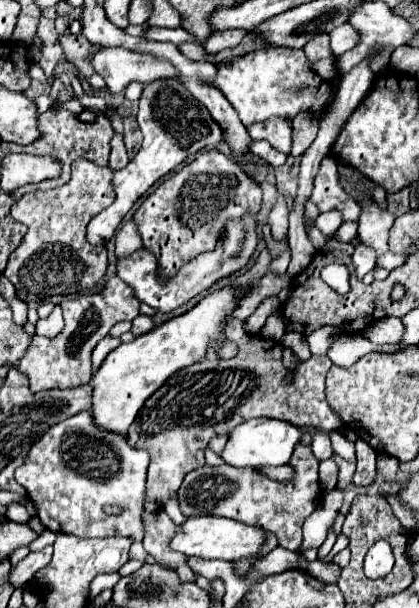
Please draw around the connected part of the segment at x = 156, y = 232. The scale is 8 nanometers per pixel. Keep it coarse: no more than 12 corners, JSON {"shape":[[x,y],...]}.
{"shape":[[219,150],[167,176],[133,220],[159,282],[257,214],[261,186]]}

